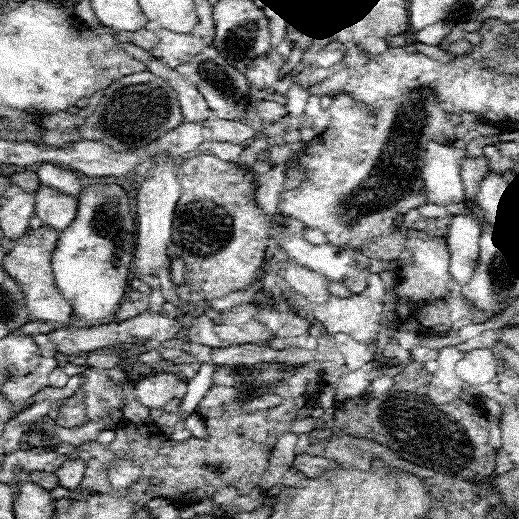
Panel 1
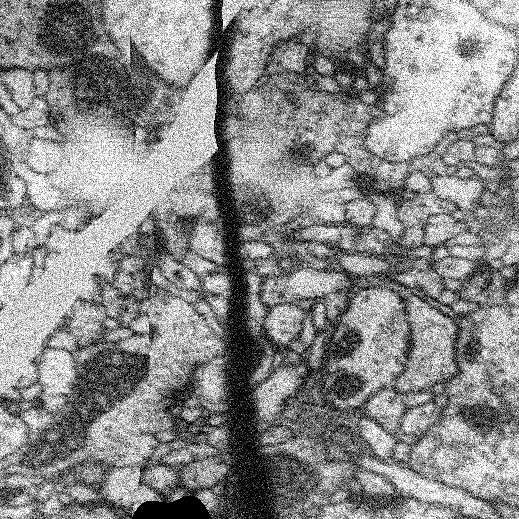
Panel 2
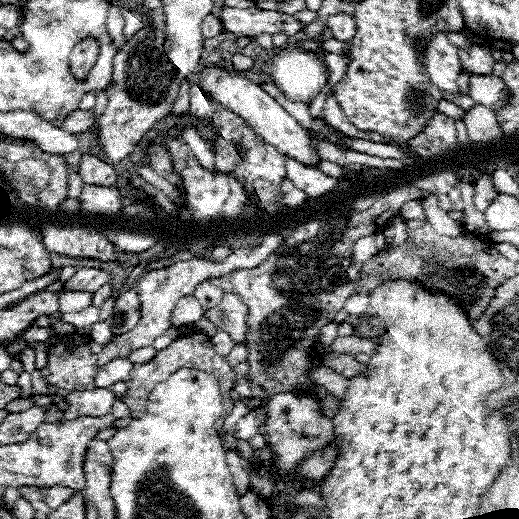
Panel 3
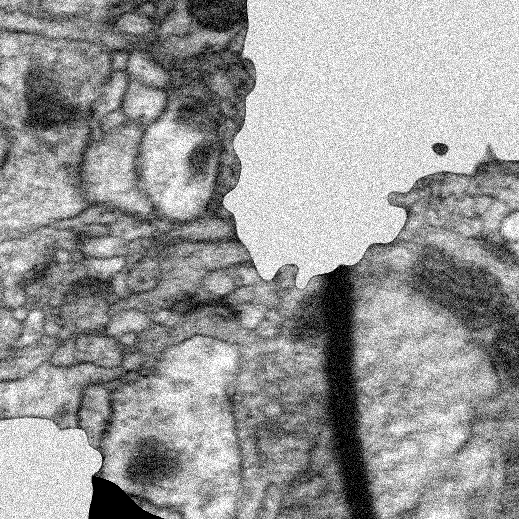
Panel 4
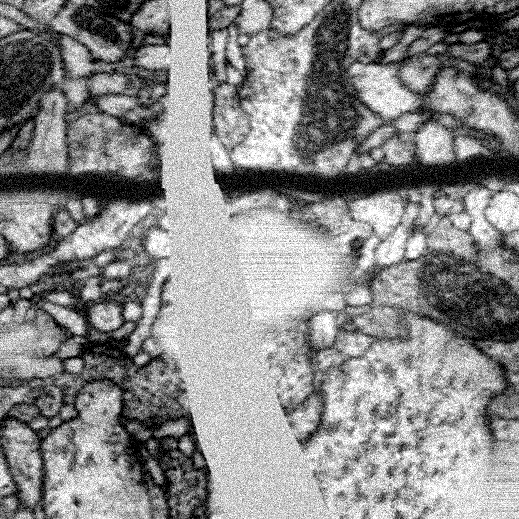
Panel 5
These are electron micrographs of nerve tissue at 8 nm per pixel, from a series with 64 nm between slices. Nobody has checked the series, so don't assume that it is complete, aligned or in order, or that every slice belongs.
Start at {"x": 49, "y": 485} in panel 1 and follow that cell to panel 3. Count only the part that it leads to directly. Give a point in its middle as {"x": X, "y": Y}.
{"x": 99, "y": 402}

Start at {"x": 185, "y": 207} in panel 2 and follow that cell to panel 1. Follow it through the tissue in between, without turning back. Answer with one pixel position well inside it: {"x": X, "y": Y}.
{"x": 355, "y": 355}

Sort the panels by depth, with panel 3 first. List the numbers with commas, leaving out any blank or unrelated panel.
3, 4, 2, 5, 1

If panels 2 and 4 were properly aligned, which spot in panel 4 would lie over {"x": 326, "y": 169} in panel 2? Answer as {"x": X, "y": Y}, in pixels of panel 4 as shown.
{"x": 273, "y": 317}

